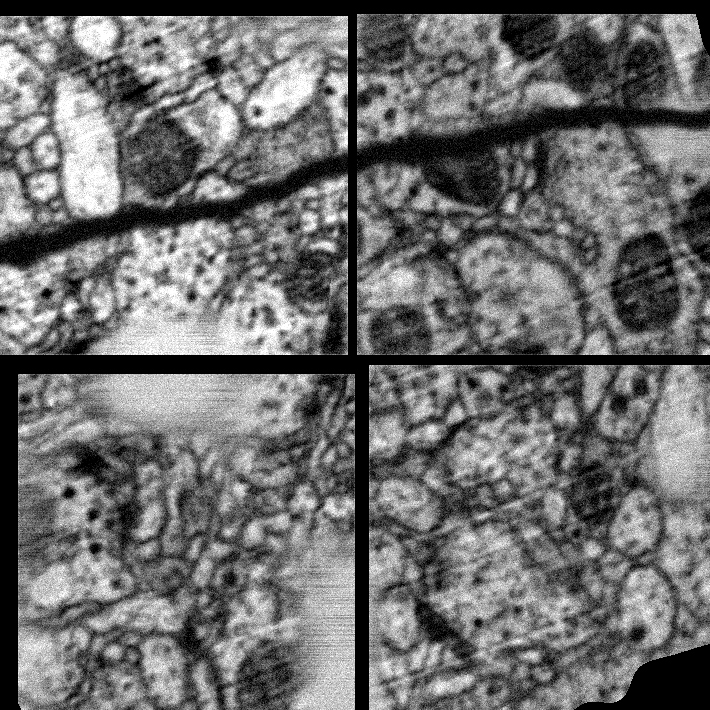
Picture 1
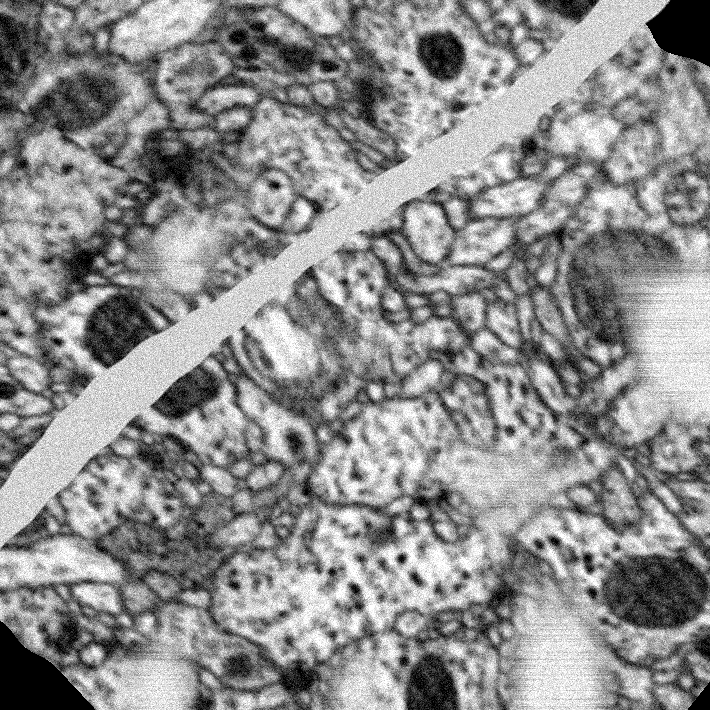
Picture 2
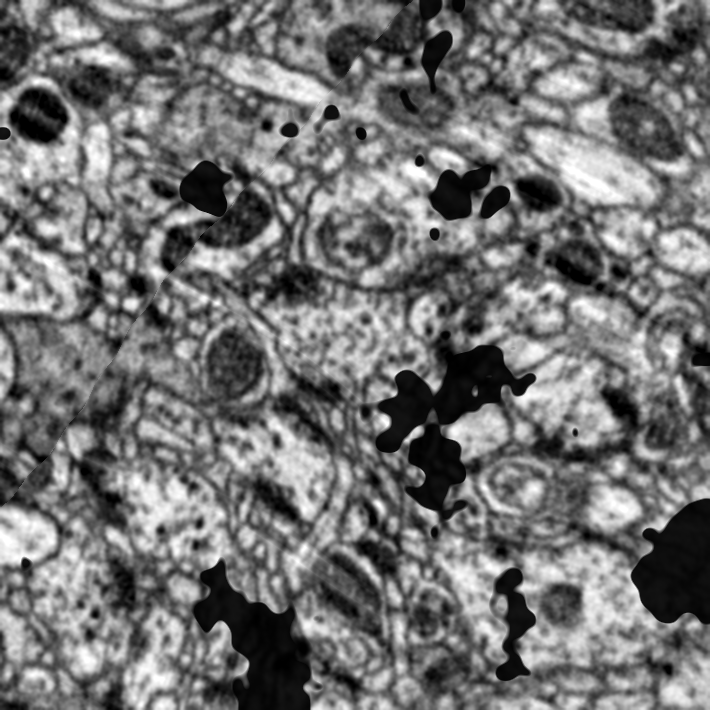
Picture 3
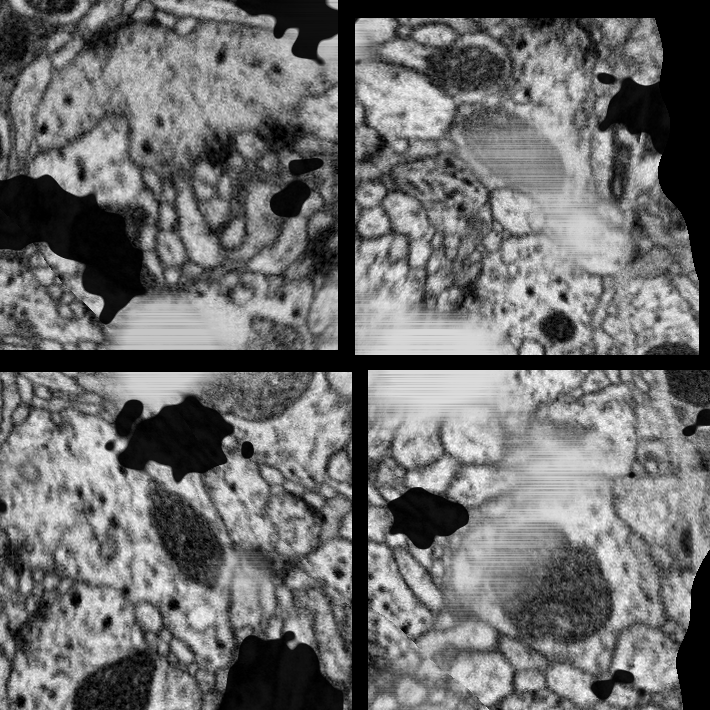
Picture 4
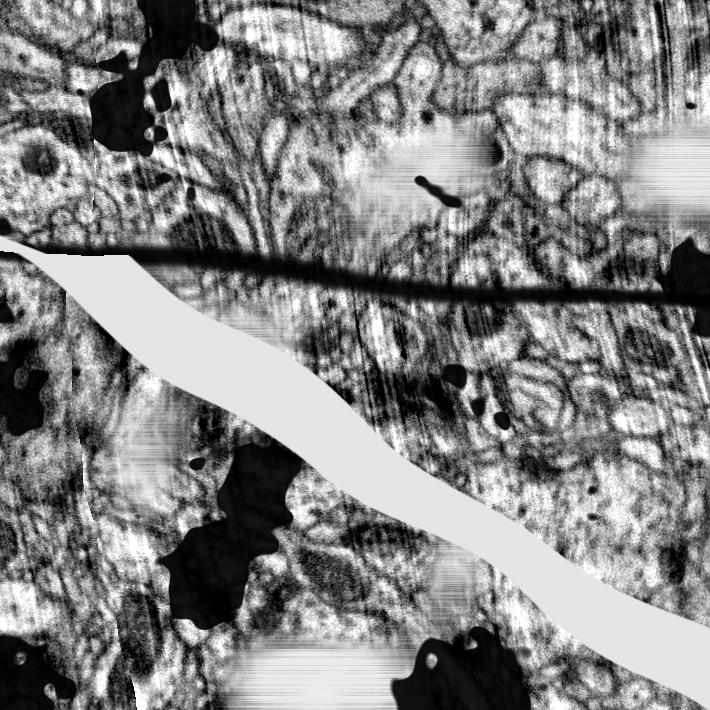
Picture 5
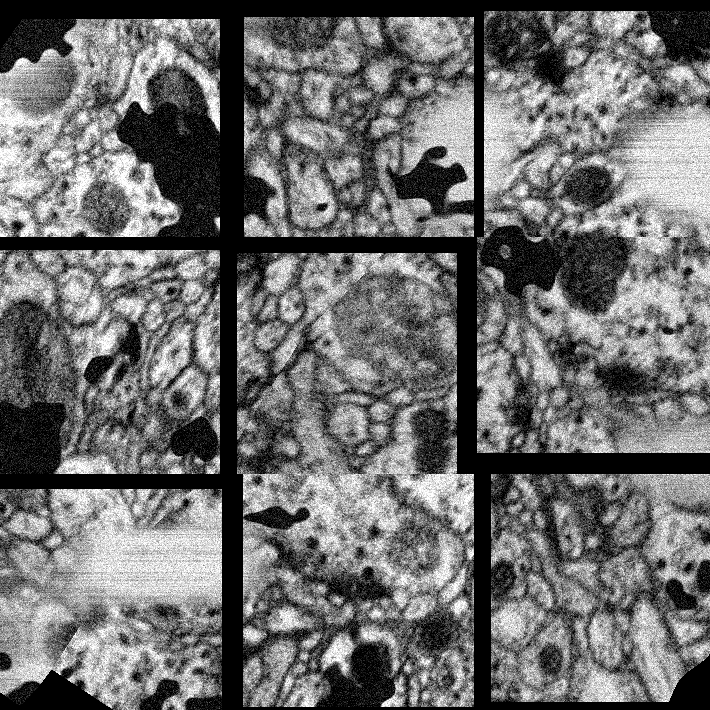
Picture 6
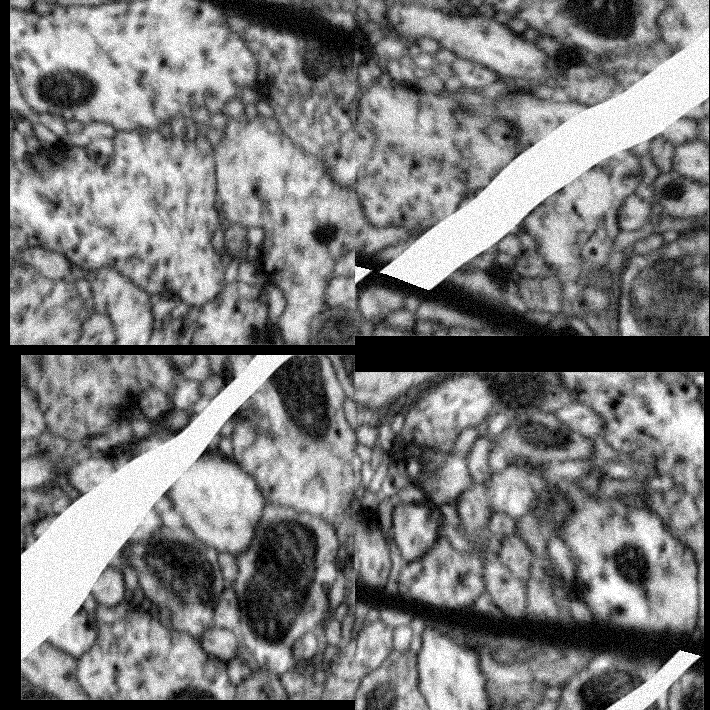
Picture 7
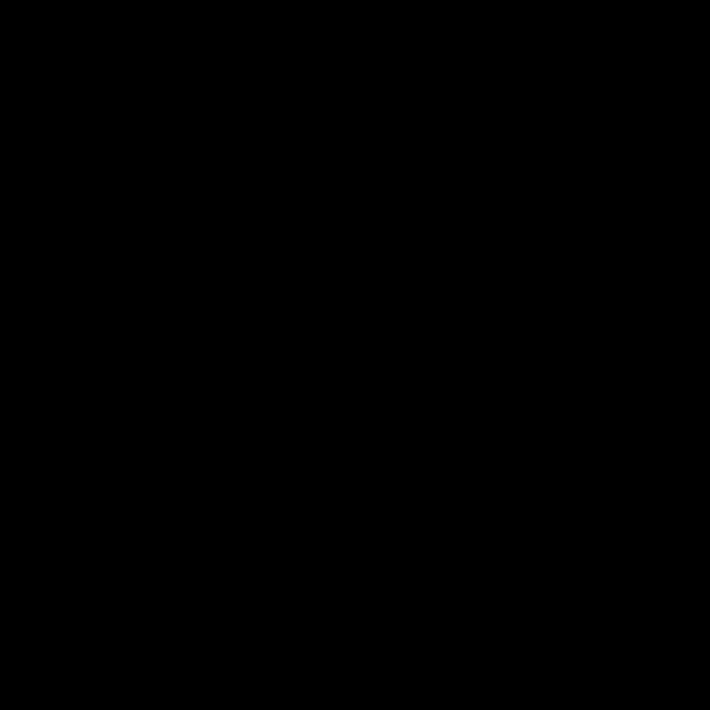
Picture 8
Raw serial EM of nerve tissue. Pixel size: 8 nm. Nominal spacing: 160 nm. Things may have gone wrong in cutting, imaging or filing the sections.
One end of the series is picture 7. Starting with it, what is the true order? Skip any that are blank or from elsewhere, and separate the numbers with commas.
7, 5, 3, 1, 2, 4, 6

